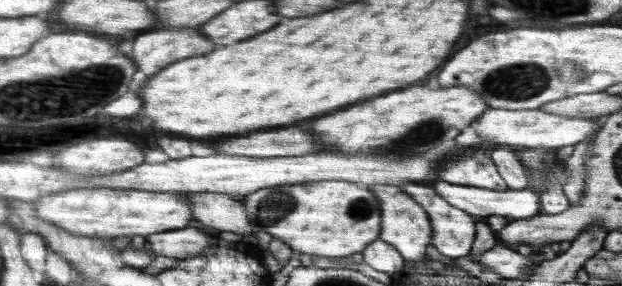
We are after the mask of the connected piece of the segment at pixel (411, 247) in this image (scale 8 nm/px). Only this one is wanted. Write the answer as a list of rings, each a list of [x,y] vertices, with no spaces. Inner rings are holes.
[[[374,185],[370,189],[376,189],[376,197],[380,199],[380,209],[382,209],[382,229],[379,239],[390,243],[399,250],[403,259],[410,261],[428,260],[428,245],[432,241],[432,224],[428,212],[418,205],[410,194],[402,193],[402,189],[397,185]],[[380,193],[380,195],[378,195]]]

